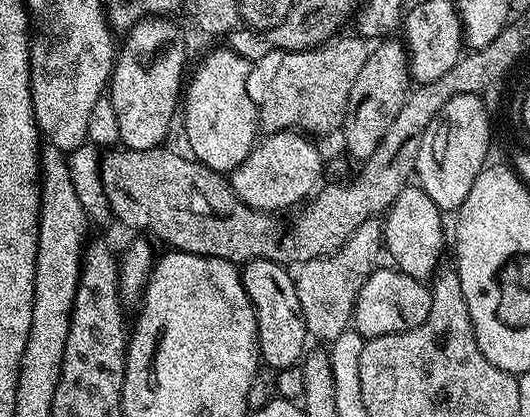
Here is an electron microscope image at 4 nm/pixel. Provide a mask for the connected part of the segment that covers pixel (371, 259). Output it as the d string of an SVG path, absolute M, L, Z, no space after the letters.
M368 218L359 224L359 228L355 228L355 232L351 232L351 236L336 252L307 260L296 267L295 281L299 292L299 308L303 308L305 329L321 341L318 343L330 344L350 329L359 288L363 288L365 281L378 269L377 257L382 257L384 244L382 219Z

